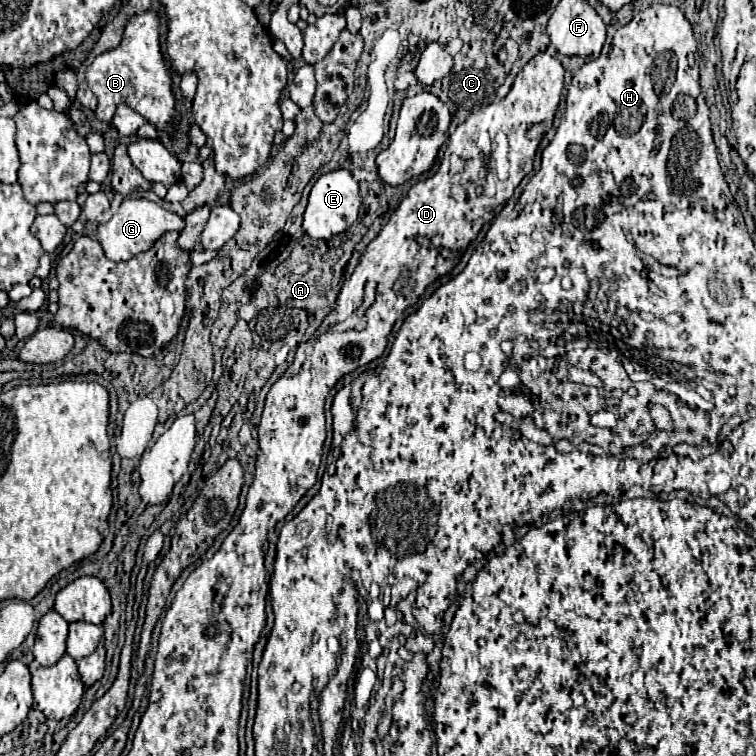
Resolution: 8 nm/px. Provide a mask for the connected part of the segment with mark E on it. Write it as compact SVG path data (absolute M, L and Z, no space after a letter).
M334 170L334 172L322 174L310 190L302 228L314 240L332 240L334 236L348 230L356 222L360 204L362 204L362 198L358 194L358 182L352 178L348 170Z

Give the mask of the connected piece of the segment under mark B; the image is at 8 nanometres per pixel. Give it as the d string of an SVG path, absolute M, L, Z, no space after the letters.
M144 12L140 16L132 16L124 26L124 36L118 48L108 50L87 67L85 79L98 98L95 116L102 122L110 122L118 104L128 104L136 112L140 112L150 124L158 130L170 132L170 122L178 118L174 110L174 94L172 80L164 66L164 56L160 52L160 30L158 30L158 14Z

